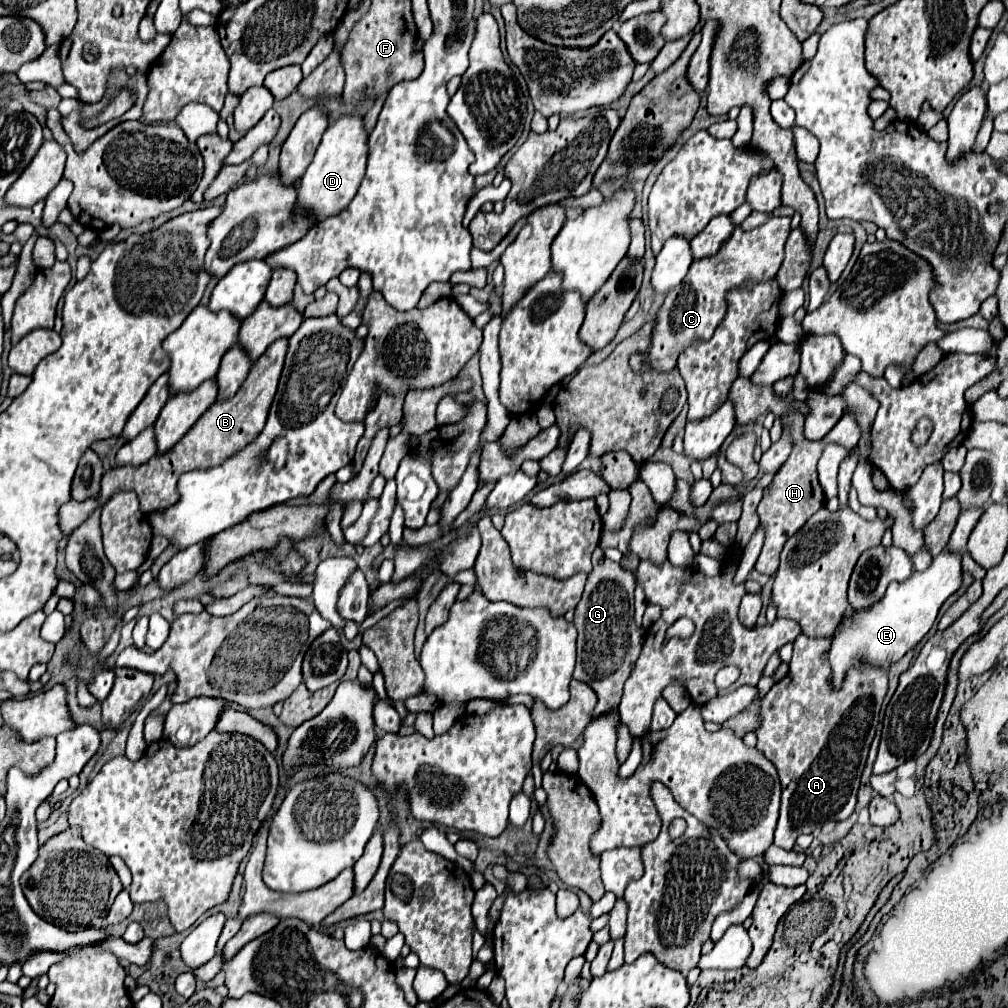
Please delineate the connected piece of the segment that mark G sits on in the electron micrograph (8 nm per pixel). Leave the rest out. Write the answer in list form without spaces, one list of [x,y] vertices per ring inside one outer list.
[[[596,548],[592,554],[592,566],[594,568],[588,574],[574,614],[574,626],[578,630],[578,658],[574,678],[588,684],[596,692],[598,704],[592,712],[592,718],[598,718],[618,708],[624,682],[632,672],[632,664],[640,656],[644,630],[634,622],[634,574],[608,560],[600,548]]]

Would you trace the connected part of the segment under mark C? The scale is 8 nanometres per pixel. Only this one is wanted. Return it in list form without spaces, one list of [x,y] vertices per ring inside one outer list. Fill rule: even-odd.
[[[770,216],[762,226],[744,232],[740,228],[722,244],[722,248],[710,256],[694,260],[686,278],[668,292],[658,316],[656,328],[652,332],[652,348],[648,354],[648,364],[658,372],[670,372],[676,368],[676,358],[684,346],[694,340],[708,340],[716,326],[726,314],[724,294],[740,284],[752,284],[766,278],[774,278],[782,260],[784,244],[790,234],[790,218]]]

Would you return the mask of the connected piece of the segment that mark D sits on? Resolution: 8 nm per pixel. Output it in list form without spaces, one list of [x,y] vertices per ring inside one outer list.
[[[340,116],[322,136],[322,142],[302,176],[302,184],[298,190],[298,206],[308,210],[314,222],[320,222],[332,214],[344,210],[346,204],[354,198],[368,162],[368,132],[364,128],[362,116]]]

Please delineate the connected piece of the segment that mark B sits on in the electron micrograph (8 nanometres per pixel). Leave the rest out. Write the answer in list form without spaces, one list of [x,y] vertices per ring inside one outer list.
[[[280,338],[274,344],[268,346],[264,356],[254,364],[252,372],[248,374],[244,386],[228,400],[216,400],[200,418],[198,422],[186,432],[186,436],[168,452],[156,454],[142,466],[120,466],[104,474],[102,478],[102,490],[100,490],[100,504],[104,504],[114,490],[134,490],[140,498],[142,512],[152,510],[164,510],[178,502],[178,478],[184,472],[196,470],[196,468],[208,468],[214,466],[214,462],[220,462],[224,458],[230,458],[236,454],[236,450],[242,450],[260,430],[264,428],[268,408],[272,404],[272,398],[276,394],[280,370],[284,366],[284,354],[288,350],[288,338]]]

